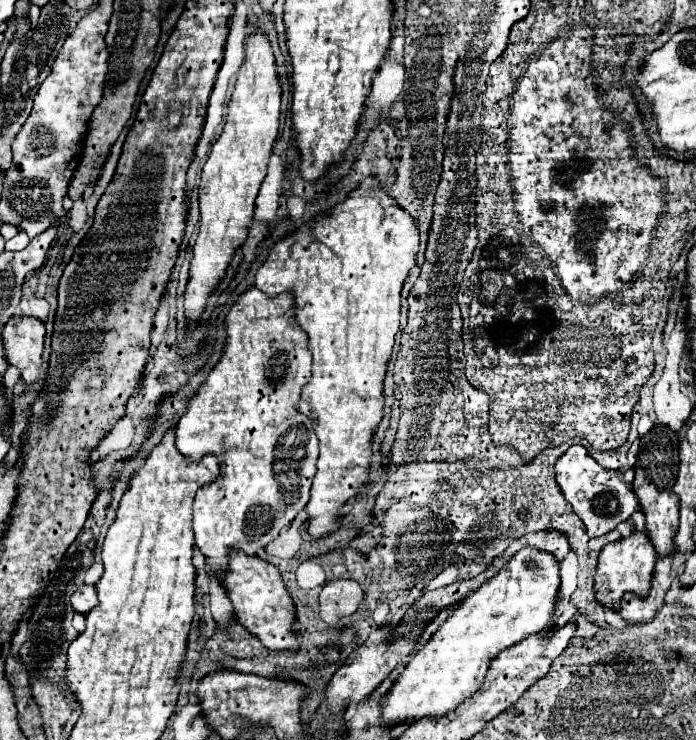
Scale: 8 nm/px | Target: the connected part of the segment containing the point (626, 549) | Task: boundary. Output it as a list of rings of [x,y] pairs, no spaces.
[[[632,530],[630,536],[606,544],[600,552],[598,570],[594,576],[596,598],[602,604],[608,604],[610,608],[618,608],[620,596],[624,592],[648,592],[648,580],[650,580],[654,562],[656,562],[656,550],[652,546],[652,540],[648,538],[646,530],[642,530],[642,532]]]

